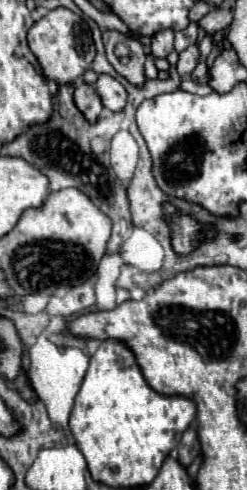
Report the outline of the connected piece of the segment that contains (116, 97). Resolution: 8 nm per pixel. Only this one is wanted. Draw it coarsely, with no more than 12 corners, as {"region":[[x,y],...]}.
{"region":[[100,75],[94,89],[110,111],[122,111],[126,89],[110,75]]}

